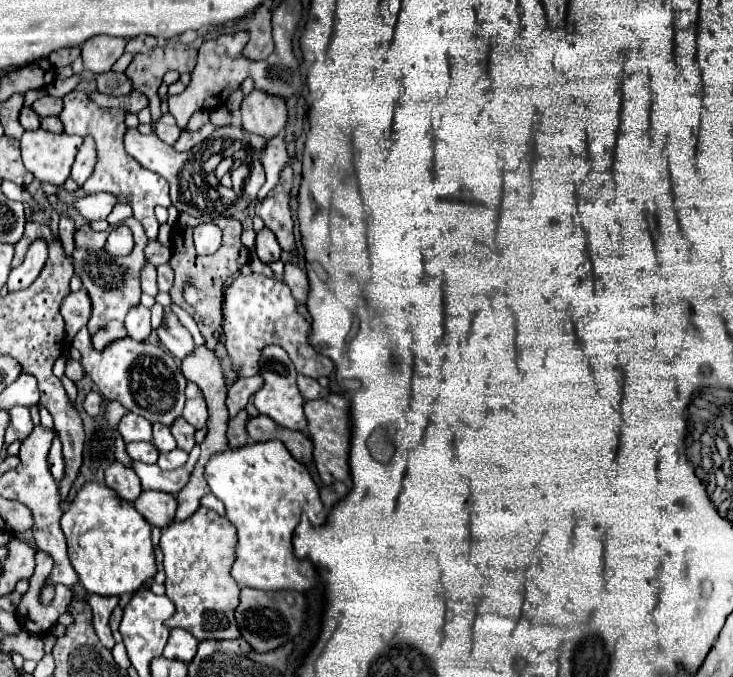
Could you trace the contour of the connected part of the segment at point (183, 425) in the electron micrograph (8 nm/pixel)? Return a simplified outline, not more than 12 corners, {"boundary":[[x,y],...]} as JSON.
{"boundary":[[178,417],[170,431],[178,447],[190,453],[194,447],[194,429]]}

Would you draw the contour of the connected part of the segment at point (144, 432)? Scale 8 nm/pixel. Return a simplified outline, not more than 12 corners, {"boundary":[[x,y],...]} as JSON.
{"boundary":[[126,413],[118,431],[126,443],[152,441],[152,425]]}

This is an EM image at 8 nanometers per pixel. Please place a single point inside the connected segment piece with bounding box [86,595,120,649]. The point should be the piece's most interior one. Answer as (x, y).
(101, 606)

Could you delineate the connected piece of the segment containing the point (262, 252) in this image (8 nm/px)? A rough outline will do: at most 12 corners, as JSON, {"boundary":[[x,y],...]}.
{"boundary":[[268,227],[256,233],[256,255],[264,261],[280,259],[280,245]]}

